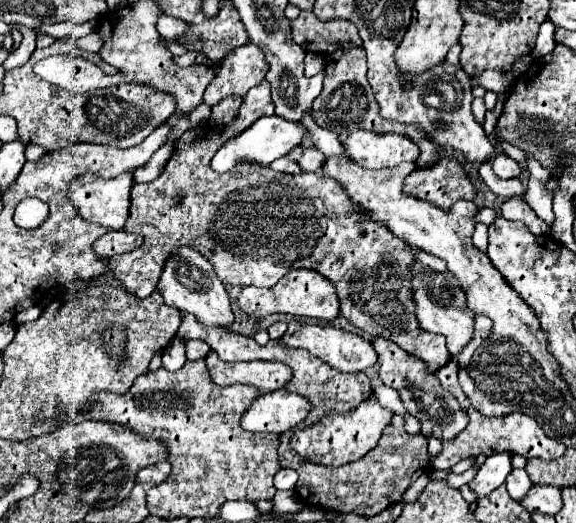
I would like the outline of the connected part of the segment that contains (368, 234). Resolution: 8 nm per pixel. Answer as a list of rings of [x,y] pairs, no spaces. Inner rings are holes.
[[[266,79],[260,85],[252,87],[242,97],[242,105],[236,117],[228,125],[212,127],[206,123],[202,125],[204,129],[202,137],[198,137],[196,141],[174,143],[174,153],[168,159],[160,177],[150,183],[136,183],[132,187],[130,217],[124,229],[130,233],[144,235],[144,243],[130,253],[114,255],[108,263],[112,275],[118,281],[122,281],[126,291],[130,291],[132,295],[148,297],[156,289],[162,263],[166,261],[170,251],[180,245],[190,245],[198,249],[212,263],[218,279],[224,285],[274,287],[278,279],[282,279],[292,269],[314,269],[336,285],[340,295],[340,311],[352,325],[356,325],[364,333],[386,337],[396,345],[400,345],[404,351],[418,355],[422,361],[430,363],[430,371],[438,371],[440,367],[444,367],[450,361],[446,339],[442,339],[442,335],[422,331],[418,327],[414,309],[416,305],[412,299],[412,285],[410,285],[412,275],[410,267],[414,265],[416,259],[414,247],[398,239],[384,225],[368,219],[362,207],[350,199],[350,195],[336,179],[320,173],[300,173],[300,175],[278,173],[258,163],[238,163],[228,173],[216,173],[210,167],[212,157],[224,143],[228,143],[238,133],[246,131],[250,123],[258,121],[264,115],[274,115],[270,83]],[[398,303],[402,303],[404,309],[402,317],[398,315],[400,309],[396,307]]]

